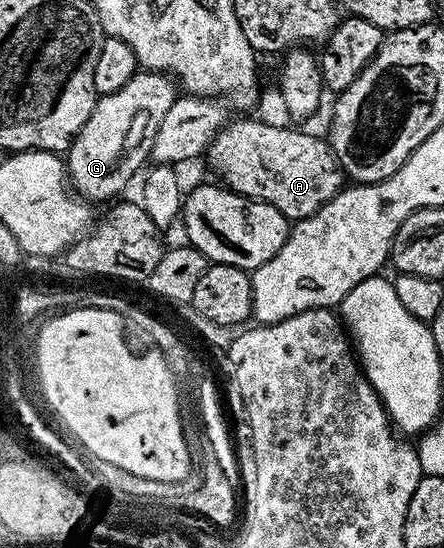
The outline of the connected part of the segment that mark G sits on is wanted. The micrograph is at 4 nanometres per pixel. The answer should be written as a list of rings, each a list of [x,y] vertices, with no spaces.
[[[146,69],[136,70],[135,76],[125,81],[117,93],[99,95],[93,113],[89,113],[89,121],[81,125],[77,137],[65,152],[70,186],[87,201],[119,197],[114,195],[121,194],[127,182],[139,170],[144,170],[143,162],[151,159],[153,137],[157,137],[157,129],[161,129],[161,121],[176,98],[176,84],[168,76]]]

